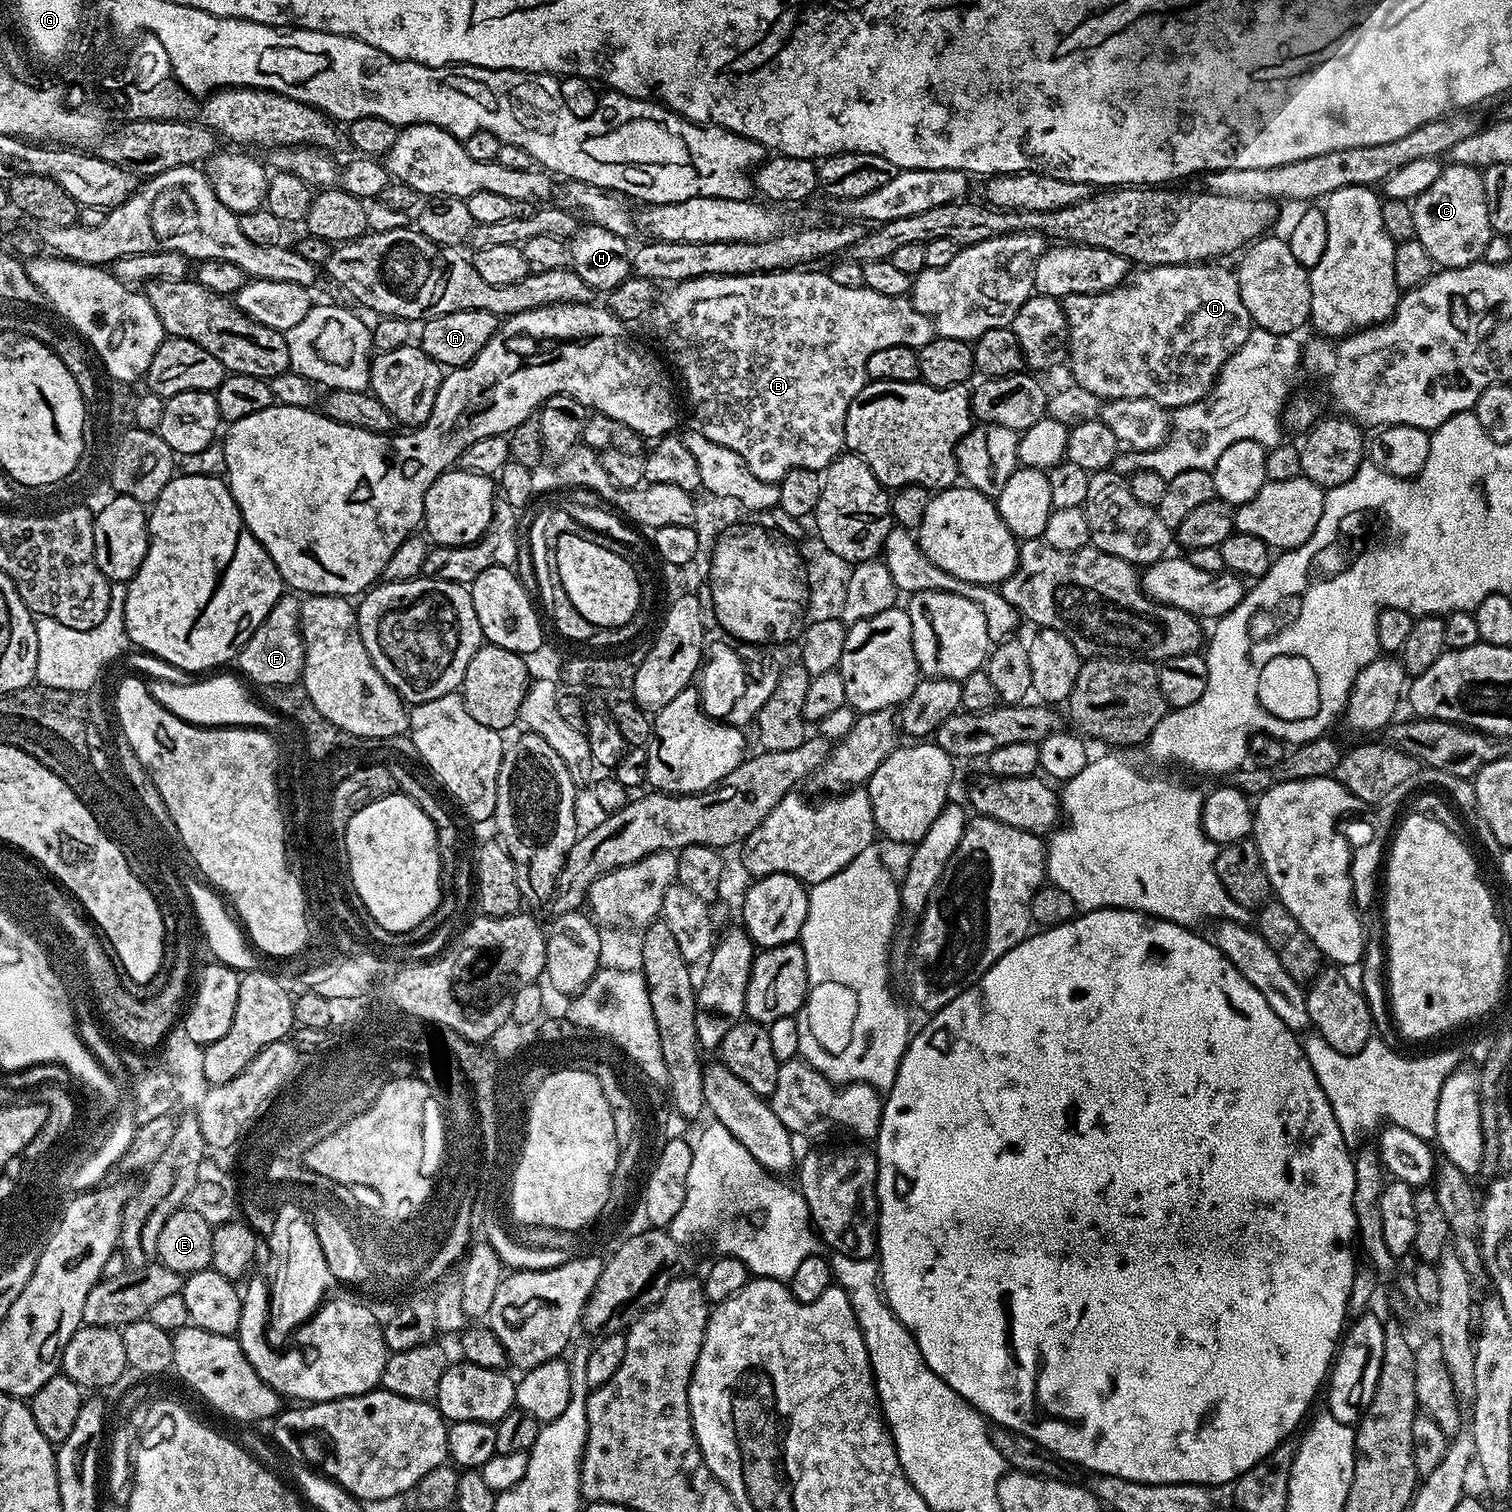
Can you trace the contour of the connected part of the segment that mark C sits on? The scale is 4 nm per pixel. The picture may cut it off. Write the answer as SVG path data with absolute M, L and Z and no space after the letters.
M1453 162L1441 167L1438 178L1434 178L1434 186L1416 197L1412 209L1415 240L1426 246L1426 254L1430 254L1433 265L1441 269L1465 268L1477 263L1484 255L1486 242L1490 242L1494 234L1486 210L1484 178L1479 167Z

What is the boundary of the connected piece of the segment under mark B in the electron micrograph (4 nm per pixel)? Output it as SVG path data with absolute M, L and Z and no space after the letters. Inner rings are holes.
M789 270L789 271L787 271L787 272L755 272L755 273L754 273L754 274L746 274L746 275L745 275L745 276L703 276L703 277L702 277L702 278L694 278L694 279L693 279L693 280L684 280L684 281L682 281L682 282L681 282L681 283L680 283L680 284L673 284L673 285L671 285L671 287L669 287L669 288L668 288L668 289L667 289L667 291L665 291L665 292L668 292L668 293L666 293L666 294L665 294L665 296L664 296L664 297L662 297L662 295L661 295L661 296L660 296L660 297L659 297L659 300L658 300L658 303L657 303L657 304L656 304L656 305L655 305L655 307L653 307L653 308L652 308L652 309L651 309L651 312L650 312L650 318L652 318L652 332L653 332L653 334L654 334L654 335L656 335L656 336L657 336L657 338L658 338L658 339L660 339L660 344L661 344L661 346L662 346L662 347L664 347L664 352L665 352L665 354L666 354L666 355L668 355L668 356L669 356L669 358L670 358L670 359L672 359L672 364L673 364L673 366L674 366L674 367L676 367L676 372L677 372L677 373L676 373L676 372L675 372L675 375L676 375L676 376L677 376L677 377L678 377L678 380L679 380L679 376L678 376L678 375L680 375L680 380L681 380L681 382L682 382L682 383L684 383L684 388L685 388L685 390L686 390L686 391L688 391L688 404L689 404L689 406L690 406L690 407L692 407L692 416L693 416L693 418L694 418L694 419L696 419L696 422L694 422L694 424L695 424L695 427L696 427L696 428L697 428L697 429L699 429L699 430L700 430L700 432L701 432L701 433L702 433L702 434L704 434L704 435L705 435L705 437L706 437L706 438L708 438L708 439L709 439L709 440L711 440L711 442L716 442L716 443L717 443L717 444L718 444L718 445L720 445L720 446L724 446L724 447L726 447L726 448L727 448L727 449L729 449L729 450L732 450L732 451L734 451L734 453L736 453L736 454L738 454L738 455L741 455L741 456L742 456L742 458L743 458L743 459L744 459L744 460L745 460L745 462L746 462L746 466L748 466L748 467L749 467L749 468L750 468L750 472L751 472L751 474L754 474L754 476L755 476L755 477L756 477L756 478L758 478L758 479L760 479L760 480L761 480L761 481L762 481L762 482L764 482L764 483L766 483L766 484L773 484L773 485L775 485L775 484L776 484L776 483L777 483L777 482L778 482L778 481L780 481L780 480L781 480L781 479L782 479L782 477L783 477L783 476L784 476L784 475L786 475L786 473L788 473L788 472L789 472L789 471L790 471L790 470L794 470L794 469L795 469L795 468L805 468L805 469L806 469L806 470L814 470L814 471L815 471L815 472L820 472L820 471L821 471L821 470L823 470L823 469L825 469L825 468L827 468L827 467L828 467L828 465L829 465L829 464L831 464L831 463L832 463L832 461L833 461L833 460L835 460L835 459L836 459L836 457L837 457L837 456L839 456L839 455L841 455L841 453L843 453L843 452L844 452L844 451L845 451L845 446L844 446L844 423L845 423L845 422L846 422L846 410L850 410L850 402L851 402L851 401L852 401L852 400L853 400L853 399L854 399L854 398L855 398L855 396L856 396L856 395L857 395L857 394L858 394L858 390L862 390L862 389L863 389L863 388L864 388L864 386L865 386L865 383L866 383L866 381L867 381L867 380L868 380L868 375L867 375L867 374L866 374L866 362L867 362L867 361L868 361L868 359L869 359L869 358L870 358L870 354L874 354L874 350L886 350L886 349L887 349L887 348L889 348L889 347L890 347L890 346L906 346L906 347L907 347L907 348L915 348L915 349L917 349L917 350L918 350L918 349L919 349L919 348L921 348L921 347L922 347L922 346L926 346L926 342L930 342L930 341L931 341L931 340L933 340L933 338L934 338L934 331L933 331L933 319L932 319L932 318L931 318L931 317L929 317L929 316L927 316L927 315L926 315L926 314L922 314L922 313L919 313L919 312L918 312L918 310L916 310L916 309L915 309L915 306L913 306L913 305L912 305L912 302L911 302L911 299L908 299L908 298L905 298L905 297L902 297L902 296L887 296L887 295L886 295L886 294L874 294L874 290L870 290L870 289L869 289L869 288L866 288L866 287L863 287L863 288L851 288L851 287L850 287L850 286L841 286L841 285L840 285L840 284L839 284L839 282L834 282L834 278L833 278L833 277L832 277L832 275L831 275L831 274L829 274L829 273L828 273L828 272L827 272L827 271L824 271L824 272L812 272L812 271L816 271L816 270Z

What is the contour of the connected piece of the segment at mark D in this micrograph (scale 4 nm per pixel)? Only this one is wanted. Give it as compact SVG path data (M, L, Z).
M1223 263L1144 266L1133 271L1119 288L1063 297L1068 323L1066 364L1072 367L1071 379L1101 401L1150 398L1150 402L1158 402L1166 410L1175 410L1203 400L1222 366L1244 345L1254 327L1242 302L1235 271L1220 264Z

